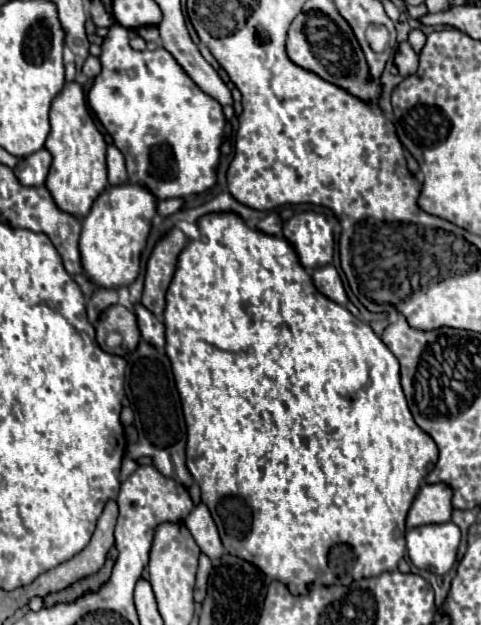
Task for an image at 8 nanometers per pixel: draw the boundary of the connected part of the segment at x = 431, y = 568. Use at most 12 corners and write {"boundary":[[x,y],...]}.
{"boundary":[[426,524],[406,534],[412,564],[440,576],[454,566],[460,528]]}

